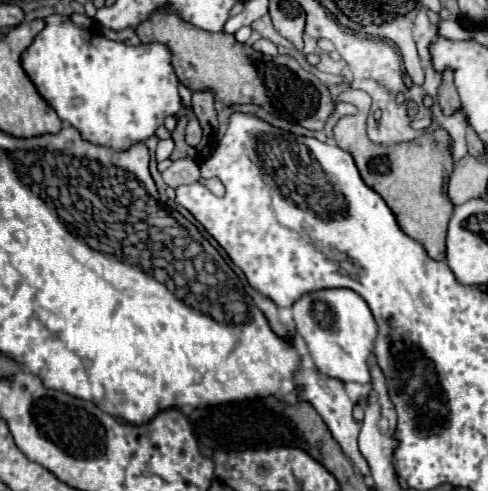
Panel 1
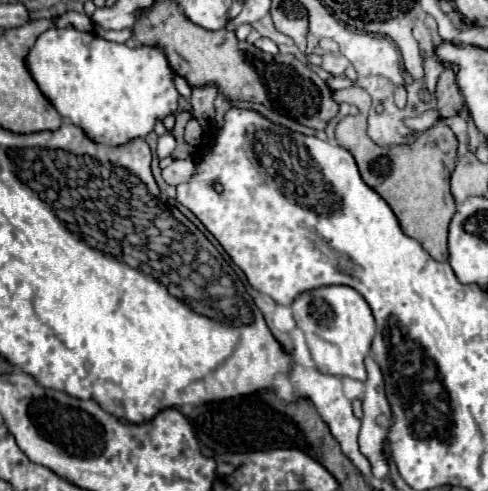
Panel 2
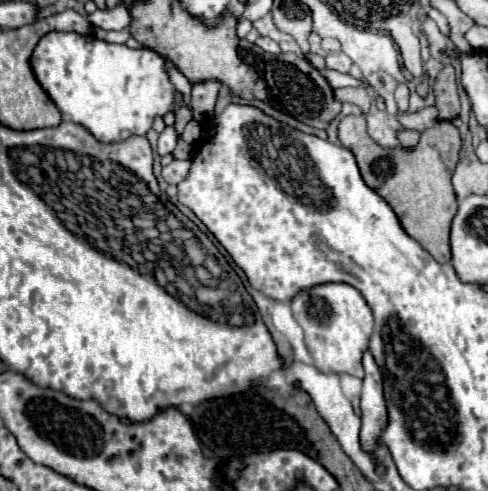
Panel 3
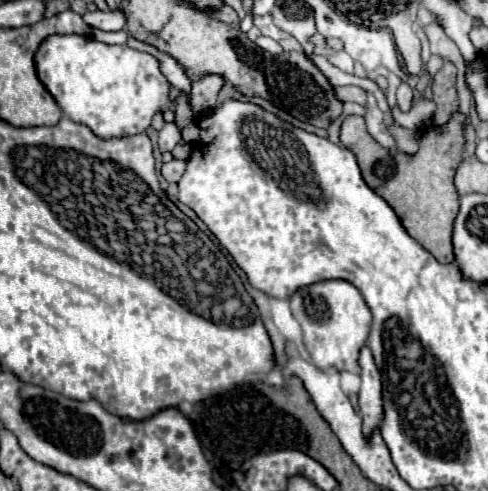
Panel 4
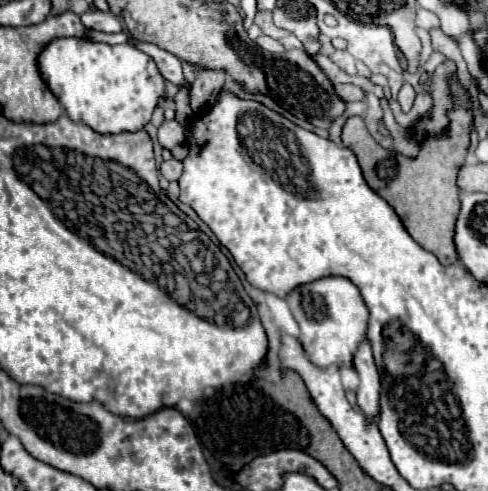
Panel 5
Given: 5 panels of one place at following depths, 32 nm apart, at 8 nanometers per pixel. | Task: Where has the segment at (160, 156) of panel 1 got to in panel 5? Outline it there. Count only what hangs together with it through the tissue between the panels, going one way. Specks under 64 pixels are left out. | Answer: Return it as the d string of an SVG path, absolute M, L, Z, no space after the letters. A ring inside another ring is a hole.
M164 120L158 128L158 142L162 148L172 150L180 140L184 140L184 128L176 120Z

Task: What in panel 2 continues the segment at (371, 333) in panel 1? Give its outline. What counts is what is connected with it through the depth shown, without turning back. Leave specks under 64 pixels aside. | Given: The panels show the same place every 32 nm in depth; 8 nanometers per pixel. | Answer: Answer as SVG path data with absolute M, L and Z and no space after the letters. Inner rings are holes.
M324 286L304 292L292 302L292 312L320 372L364 382L364 376L368 376L364 372L364 356L370 354L376 324L366 300L354 288Z

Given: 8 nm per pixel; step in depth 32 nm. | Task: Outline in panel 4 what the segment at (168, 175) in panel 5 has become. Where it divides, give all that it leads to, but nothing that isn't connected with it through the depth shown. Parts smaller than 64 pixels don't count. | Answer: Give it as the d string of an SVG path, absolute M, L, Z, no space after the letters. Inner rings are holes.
M172 160L168 164L162 164L162 176L166 178L166 182L178 182L184 176L184 168L186 160Z

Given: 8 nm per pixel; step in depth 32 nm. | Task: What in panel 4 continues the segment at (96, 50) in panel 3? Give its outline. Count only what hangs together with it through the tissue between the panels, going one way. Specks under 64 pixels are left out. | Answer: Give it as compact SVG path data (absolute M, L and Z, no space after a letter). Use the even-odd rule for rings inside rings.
M52 34L38 46L34 66L40 82L72 122L88 126L102 140L142 134L152 124L156 112L168 110L170 82L160 70L160 62L134 48L110 46L90 36Z

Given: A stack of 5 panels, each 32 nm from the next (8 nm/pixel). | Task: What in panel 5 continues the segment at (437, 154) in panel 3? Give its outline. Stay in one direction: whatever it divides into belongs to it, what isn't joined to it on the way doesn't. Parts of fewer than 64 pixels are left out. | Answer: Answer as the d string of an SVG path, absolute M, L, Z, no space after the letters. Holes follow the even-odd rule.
M456 98L454 118L450 120L448 130L440 136L428 136L428 140L422 140L418 158L406 158L394 150L382 148L370 136L360 116L348 118L342 128L342 142L356 154L368 186L394 208L408 234L446 266L458 260L454 248L454 222L460 210L460 190L456 186L456 174L464 164L464 156L468 150L470 124L472 114L464 108L464 100Z

